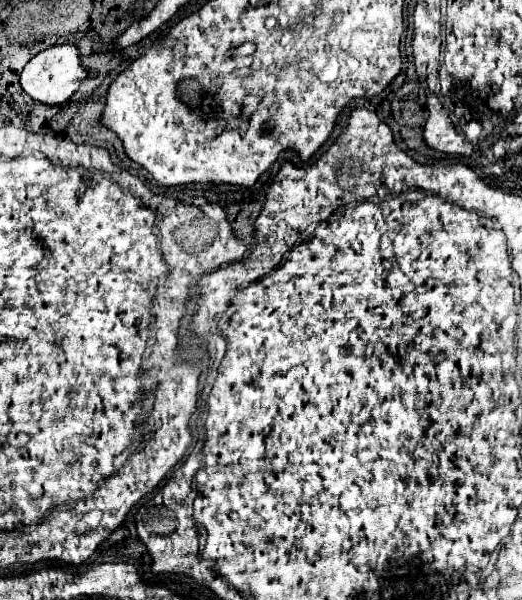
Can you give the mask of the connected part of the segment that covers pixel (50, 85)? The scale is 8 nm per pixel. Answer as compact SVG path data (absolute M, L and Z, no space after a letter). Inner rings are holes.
M53 45L41 53L37 53L21 73L23 91L43 105L61 105L65 103L87 77L87 69L81 65L81 57L75 45Z

